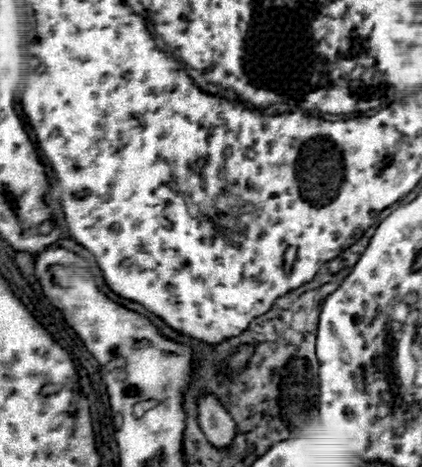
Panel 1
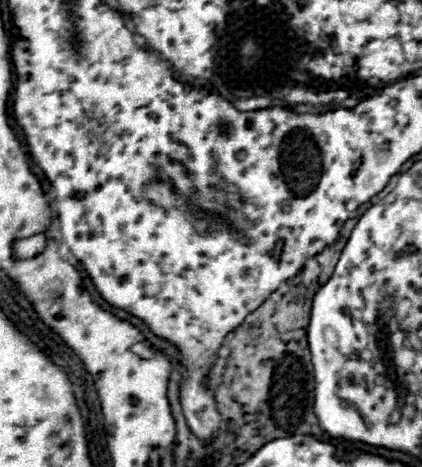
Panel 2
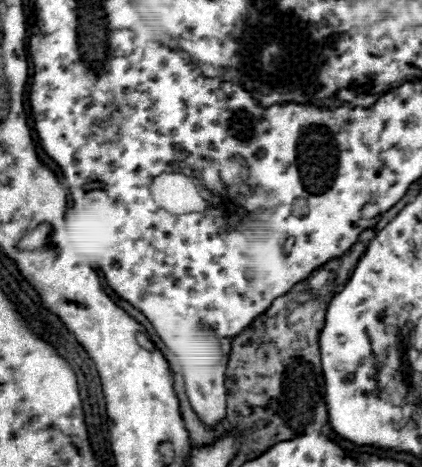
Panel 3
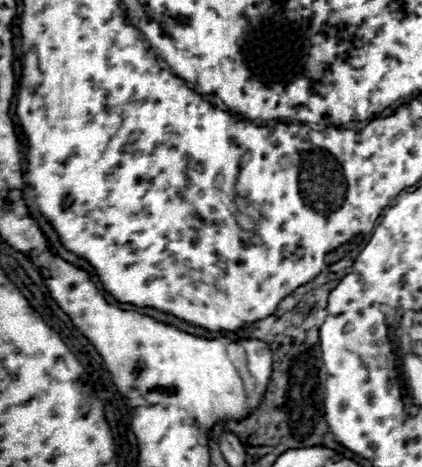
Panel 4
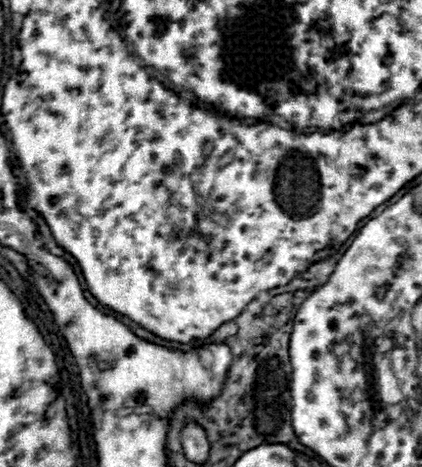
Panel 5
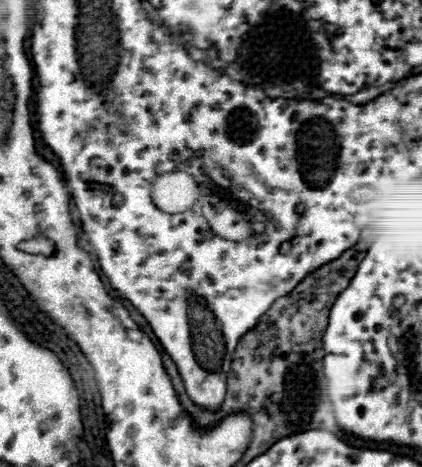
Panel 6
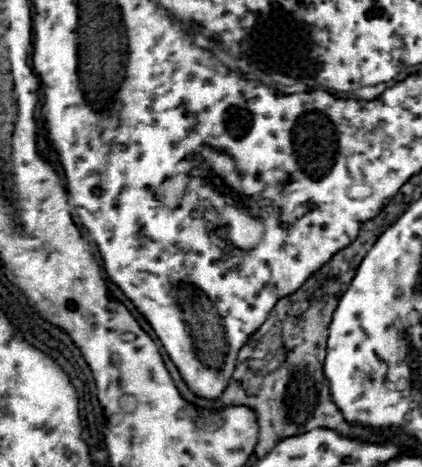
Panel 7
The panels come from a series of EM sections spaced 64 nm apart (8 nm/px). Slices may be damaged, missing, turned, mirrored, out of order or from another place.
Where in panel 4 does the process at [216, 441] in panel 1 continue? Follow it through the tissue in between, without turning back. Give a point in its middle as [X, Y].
[233, 450]

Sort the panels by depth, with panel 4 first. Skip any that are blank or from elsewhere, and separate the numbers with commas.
4, 5, 1, 2, 3, 6, 7

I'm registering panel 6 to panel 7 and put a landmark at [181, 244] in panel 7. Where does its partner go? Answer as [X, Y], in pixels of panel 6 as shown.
[181, 241]

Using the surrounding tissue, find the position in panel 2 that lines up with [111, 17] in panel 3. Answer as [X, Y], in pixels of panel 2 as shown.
[95, 21]

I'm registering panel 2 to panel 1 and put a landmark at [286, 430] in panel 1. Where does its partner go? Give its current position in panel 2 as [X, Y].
[275, 431]

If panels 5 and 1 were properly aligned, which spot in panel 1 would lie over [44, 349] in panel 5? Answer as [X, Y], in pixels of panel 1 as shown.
[60, 349]

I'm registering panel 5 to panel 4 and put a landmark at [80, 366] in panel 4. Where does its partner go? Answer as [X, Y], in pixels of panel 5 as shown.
[55, 365]

